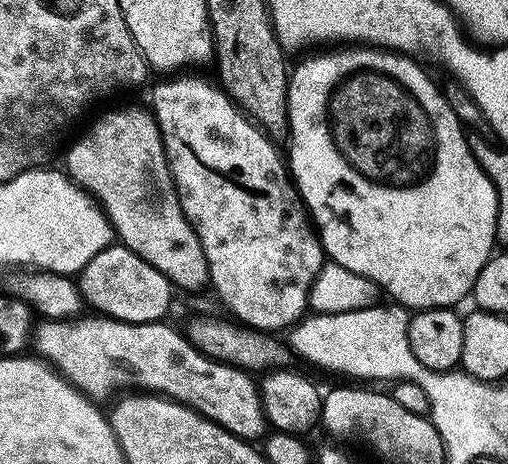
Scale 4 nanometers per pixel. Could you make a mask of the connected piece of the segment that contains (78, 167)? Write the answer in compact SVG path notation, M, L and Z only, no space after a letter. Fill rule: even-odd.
M114 108L111 112L104 113L103 116L71 146L70 153L66 156L66 168L64 167L64 172L79 188L83 188L85 192L90 193L90 195L102 205L102 211L105 212L107 218L110 220L110 224L114 227L114 235L120 241L120 244L133 254L139 255L144 262L148 262L149 266L155 267L164 278L171 281L175 289L180 290L180 288L183 288L186 292L202 292L205 288L209 289L211 287L208 254L204 254L204 246L200 242L196 230L188 222L188 218L182 209L182 203L180 202L178 191L172 178L172 170L168 162L166 147L160 134L158 119L154 117L153 111L146 109L145 112L142 108Z

